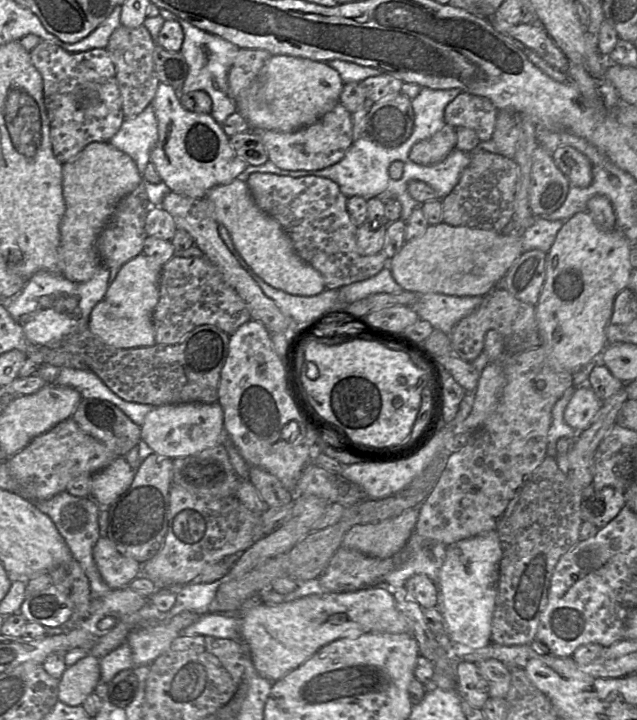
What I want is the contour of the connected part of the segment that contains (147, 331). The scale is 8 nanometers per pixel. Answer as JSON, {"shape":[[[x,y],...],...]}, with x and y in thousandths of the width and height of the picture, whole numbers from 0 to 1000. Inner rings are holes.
{"shape":[[[218,353],[185,375],[163,413],[144,429],[137,454],[163,476],[185,485],[240,481],[243,463],[239,435],[250,415],[250,386],[256,367]]]}

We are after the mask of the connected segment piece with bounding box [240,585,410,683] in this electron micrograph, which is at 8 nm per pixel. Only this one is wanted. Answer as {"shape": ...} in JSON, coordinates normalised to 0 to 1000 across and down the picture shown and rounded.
{"shape":[[[604,813],[559,821],[509,822],[484,826],[440,839],[403,839],[377,856],[377,878],[392,899],[405,935],[427,949],[476,922],[502,900],[534,886],[560,885],[573,879],[642,879],[637,858],[625,849],[615,818]]]}

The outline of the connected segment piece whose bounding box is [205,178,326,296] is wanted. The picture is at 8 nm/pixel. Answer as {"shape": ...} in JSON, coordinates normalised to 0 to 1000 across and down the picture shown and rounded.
{"shape":[[[370,247],[361,254],[341,257],[330,263],[322,274],[334,290],[339,308],[356,317],[374,351],[399,379],[419,394],[469,411],[498,410],[512,401],[505,382],[466,354],[455,331],[441,313],[402,285],[385,251]]]}

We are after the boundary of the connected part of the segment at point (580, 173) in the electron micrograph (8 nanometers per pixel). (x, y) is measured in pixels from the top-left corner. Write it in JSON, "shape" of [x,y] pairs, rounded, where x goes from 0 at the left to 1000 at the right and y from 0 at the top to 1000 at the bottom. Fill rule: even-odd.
{"shape":[[[878,203],[865,214],[871,229],[892,249],[895,258],[923,260],[931,250],[925,219],[898,203]]]}

